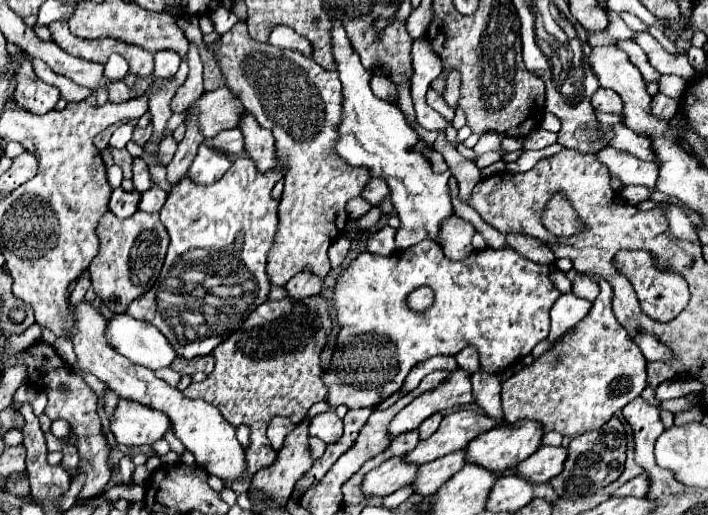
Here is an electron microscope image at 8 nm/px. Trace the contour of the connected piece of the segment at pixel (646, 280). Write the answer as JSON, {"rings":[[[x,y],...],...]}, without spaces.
{"rings":[[[626,250],[622,254],[618,254],[616,258],[616,266],[618,270],[622,270],[622,274],[630,280],[636,294],[638,294],[638,300],[640,300],[640,306],[642,310],[658,320],[658,322],[670,322],[678,312],[684,310],[688,298],[690,298],[690,292],[688,286],[686,286],[686,280],[680,276],[677,272],[672,270],[661,271],[654,265],[654,258],[648,258],[648,254],[644,250]]]}

